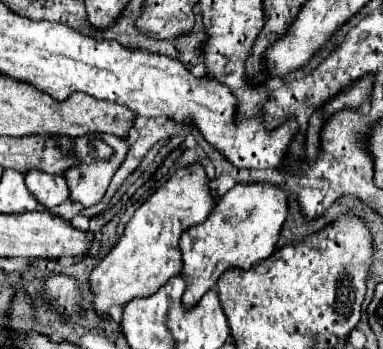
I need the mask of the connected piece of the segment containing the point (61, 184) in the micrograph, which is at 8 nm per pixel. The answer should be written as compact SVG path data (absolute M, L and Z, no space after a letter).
M32 170L26 174L26 188L30 188L30 194L42 204L44 208L54 208L62 204L68 198L68 186L64 176L50 176L46 172Z

